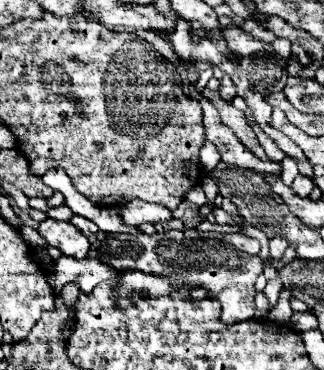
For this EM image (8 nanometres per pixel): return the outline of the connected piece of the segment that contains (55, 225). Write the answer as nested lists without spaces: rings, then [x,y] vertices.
[[[46,218],[38,226],[38,234],[46,240],[48,246],[56,246],[66,256],[86,258],[90,250],[88,238],[72,222],[58,222],[58,220]]]

